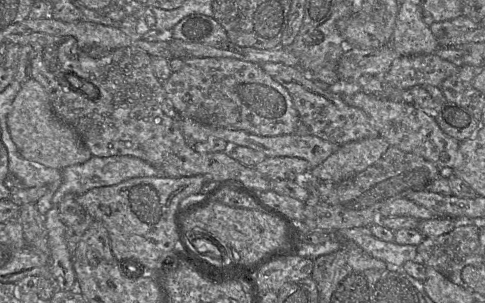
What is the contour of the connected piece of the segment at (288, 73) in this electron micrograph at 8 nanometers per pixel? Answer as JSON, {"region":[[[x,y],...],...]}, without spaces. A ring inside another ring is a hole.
{"region":[[[281,63],[259,65],[288,91],[299,113],[300,122],[308,128],[311,135],[337,146],[367,138],[381,137],[369,116],[363,110],[347,105],[341,96],[330,92],[329,85],[315,81],[298,67]]]}

